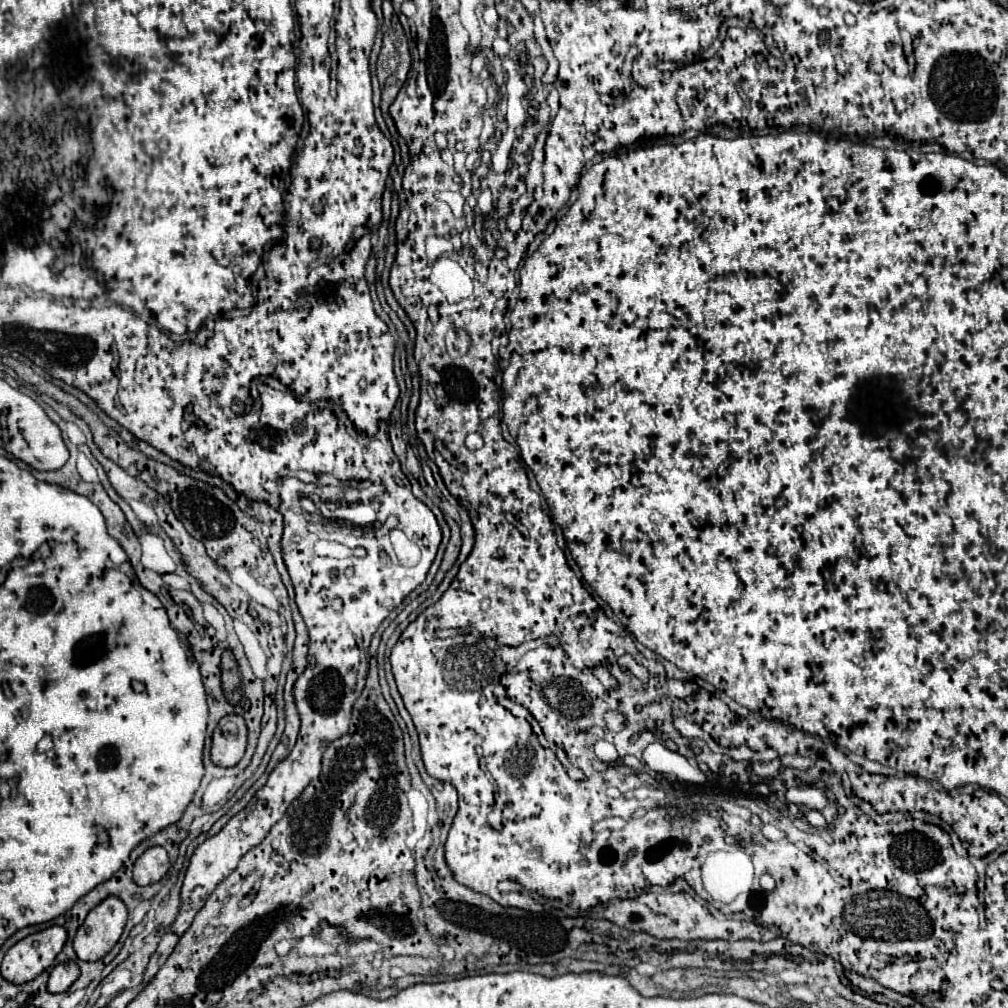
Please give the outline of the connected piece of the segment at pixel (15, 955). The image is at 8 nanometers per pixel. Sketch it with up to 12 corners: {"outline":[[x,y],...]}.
{"outline":[[62,926],[16,942],[2,976],[24,984],[44,972],[66,942]]}

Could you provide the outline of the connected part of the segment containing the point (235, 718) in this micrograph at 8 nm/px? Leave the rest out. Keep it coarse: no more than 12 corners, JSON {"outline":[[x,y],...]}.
{"outline":[[240,714],[222,718],[212,734],[212,762],[236,766],[248,730]]}

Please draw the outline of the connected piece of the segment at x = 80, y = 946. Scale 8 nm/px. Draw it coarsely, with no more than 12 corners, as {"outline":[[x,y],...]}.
{"outline":[[108,896],[74,936],[80,960],[96,962],[118,942],[126,906]]}

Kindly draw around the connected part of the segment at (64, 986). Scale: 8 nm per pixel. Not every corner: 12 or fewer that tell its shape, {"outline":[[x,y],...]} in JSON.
{"outline":[[76,962],[58,964],[48,978],[48,992],[62,994],[78,980]]}

